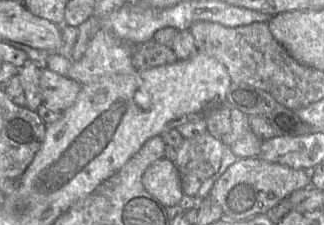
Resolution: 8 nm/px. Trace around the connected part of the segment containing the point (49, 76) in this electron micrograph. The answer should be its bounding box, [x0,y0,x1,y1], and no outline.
[40,66,81,112]

